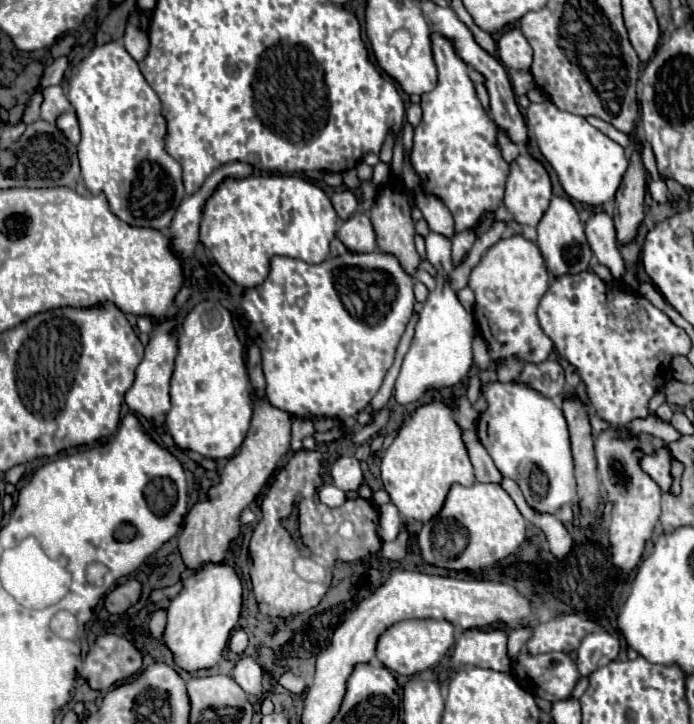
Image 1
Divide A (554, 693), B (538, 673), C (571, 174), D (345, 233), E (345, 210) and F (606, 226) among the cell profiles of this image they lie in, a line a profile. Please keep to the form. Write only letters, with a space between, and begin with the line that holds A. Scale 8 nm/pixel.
A B
C
D
E
F

